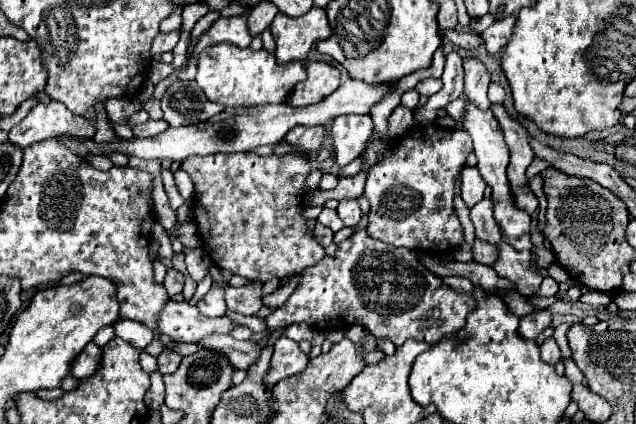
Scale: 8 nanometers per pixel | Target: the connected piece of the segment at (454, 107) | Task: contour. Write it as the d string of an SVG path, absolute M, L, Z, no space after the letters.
M459 97L459 99L451 101L451 103L447 103L447 105L445 105L445 111L447 111L447 115L449 115L449 117L453 117L457 123L461 123L463 107L465 107L465 101Z

